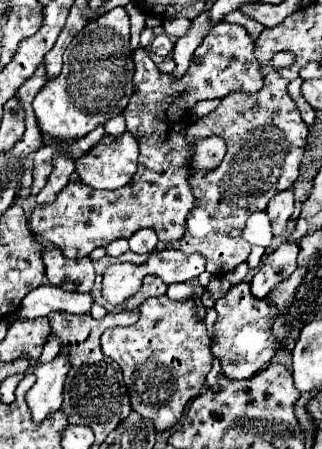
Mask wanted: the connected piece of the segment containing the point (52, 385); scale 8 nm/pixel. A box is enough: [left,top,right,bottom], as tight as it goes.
[26,352,68,426]

